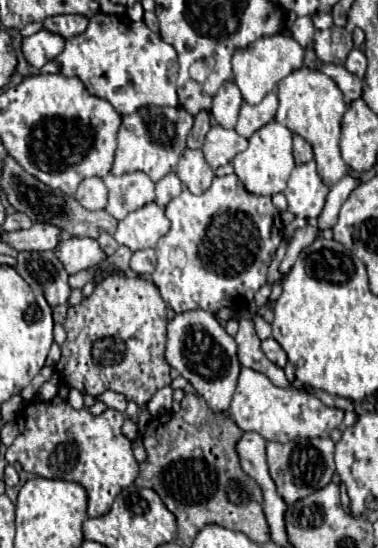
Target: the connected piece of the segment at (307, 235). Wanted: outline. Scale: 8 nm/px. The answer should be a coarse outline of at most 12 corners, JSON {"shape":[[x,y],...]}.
{"shape":[[318,227],[296,231],[280,265],[280,279],[288,275],[298,253],[320,237]]}

